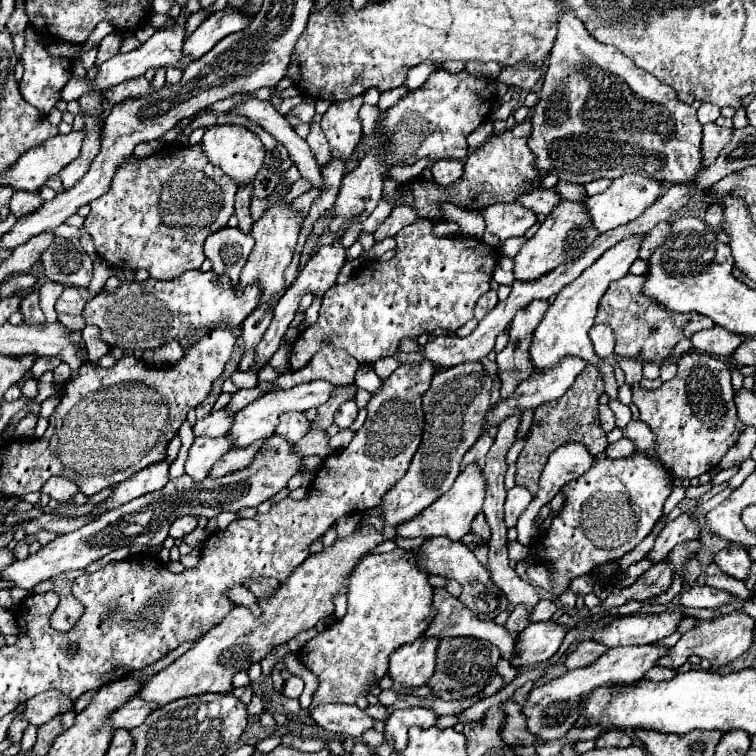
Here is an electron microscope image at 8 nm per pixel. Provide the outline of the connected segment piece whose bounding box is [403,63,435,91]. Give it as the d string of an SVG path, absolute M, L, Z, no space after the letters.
M421 63L421 65L417 65L417 67L413 67L413 69L411 69L411 73L409 73L409 77L407 77L407 81L405 81L403 85L405 85L407 89L411 89L411 91L413 91L413 89L421 87L433 71L435 71L435 67L433 67L433 65L429 65L429 63Z

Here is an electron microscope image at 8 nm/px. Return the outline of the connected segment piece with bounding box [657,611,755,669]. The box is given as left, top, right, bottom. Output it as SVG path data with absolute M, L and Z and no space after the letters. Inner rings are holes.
M733 611L729 615L719 615L719 617L711 619L711 621L697 619L695 627L691 631L687 631L685 635L681 635L677 645L669 649L669 655L663 655L657 661L657 665L677 669L677 667L681 667L687 661L689 655L699 655L701 659L711 661L713 667L727 665L733 659L737 659L743 651L747 651L751 647L751 643L753 643L753 627L755 627L755 621L749 615L739 613L739 611Z

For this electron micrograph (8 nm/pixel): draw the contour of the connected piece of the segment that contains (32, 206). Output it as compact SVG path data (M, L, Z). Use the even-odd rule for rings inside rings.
M15 191L13 199L11 199L11 213L21 219L25 215L29 215L31 211L37 211L37 207L41 207L41 203L45 203L41 199L39 193L29 195L29 191Z

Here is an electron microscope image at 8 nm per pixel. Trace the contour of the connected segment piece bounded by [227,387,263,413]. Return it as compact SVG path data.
M239 389L233 397L231 397L231 403L227 405L227 411L229 413L237 413L241 407L245 407L249 401L255 401L255 399L259 399L263 395L263 391L261 389Z

